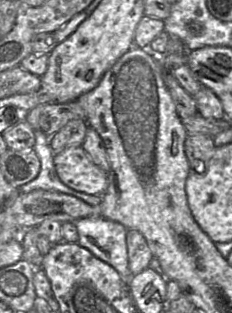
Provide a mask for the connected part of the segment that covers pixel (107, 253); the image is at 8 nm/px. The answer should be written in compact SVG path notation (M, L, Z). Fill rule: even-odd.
M100 216L81 218L73 223L79 235L77 243L112 266L129 286L133 274L128 262L128 229L118 222Z

